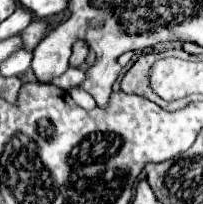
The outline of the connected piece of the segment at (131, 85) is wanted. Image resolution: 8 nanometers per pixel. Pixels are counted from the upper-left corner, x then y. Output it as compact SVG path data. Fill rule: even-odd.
M145 53L145 55L141 55L141 57L131 65L131 69L125 73L125 77L121 79L121 91L131 93L131 95L141 95L141 97L153 101L153 103L156 103L166 111L177 110L177 105L183 105L183 100L178 103L177 101L167 103L151 89L151 85L149 85L149 81L147 81L149 67L165 56L171 56L171 53Z

